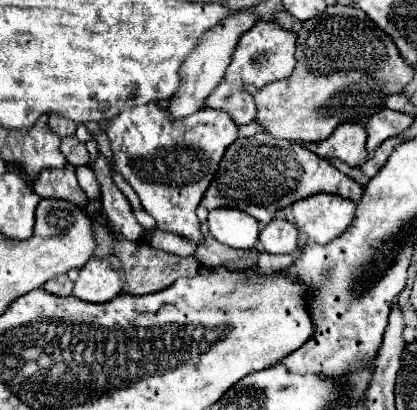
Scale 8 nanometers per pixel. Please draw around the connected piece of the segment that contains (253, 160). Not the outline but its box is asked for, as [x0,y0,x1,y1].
[198,132,362,226]

